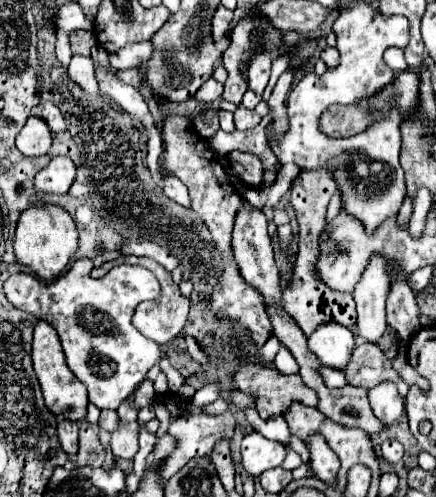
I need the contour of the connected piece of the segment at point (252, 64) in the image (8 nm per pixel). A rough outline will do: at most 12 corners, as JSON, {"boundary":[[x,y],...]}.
{"boundary":[[271,52],[249,60],[249,88],[261,96],[271,74]]}

